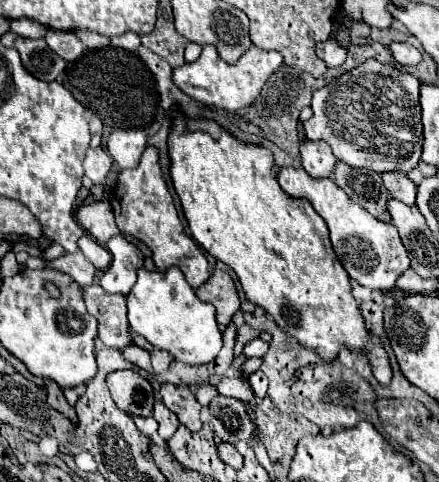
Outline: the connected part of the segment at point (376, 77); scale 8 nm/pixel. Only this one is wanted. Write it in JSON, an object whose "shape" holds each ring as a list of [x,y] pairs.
{"shape":[[[373,58],[335,78],[331,84],[313,92],[313,116],[305,120],[305,132],[309,140],[327,140],[333,154],[347,162],[353,168],[369,168],[375,172],[399,170],[409,174],[419,158],[423,146],[423,124],[421,124],[421,108],[419,108],[419,86],[421,82],[407,72],[397,70],[391,64],[377,62]]]}

